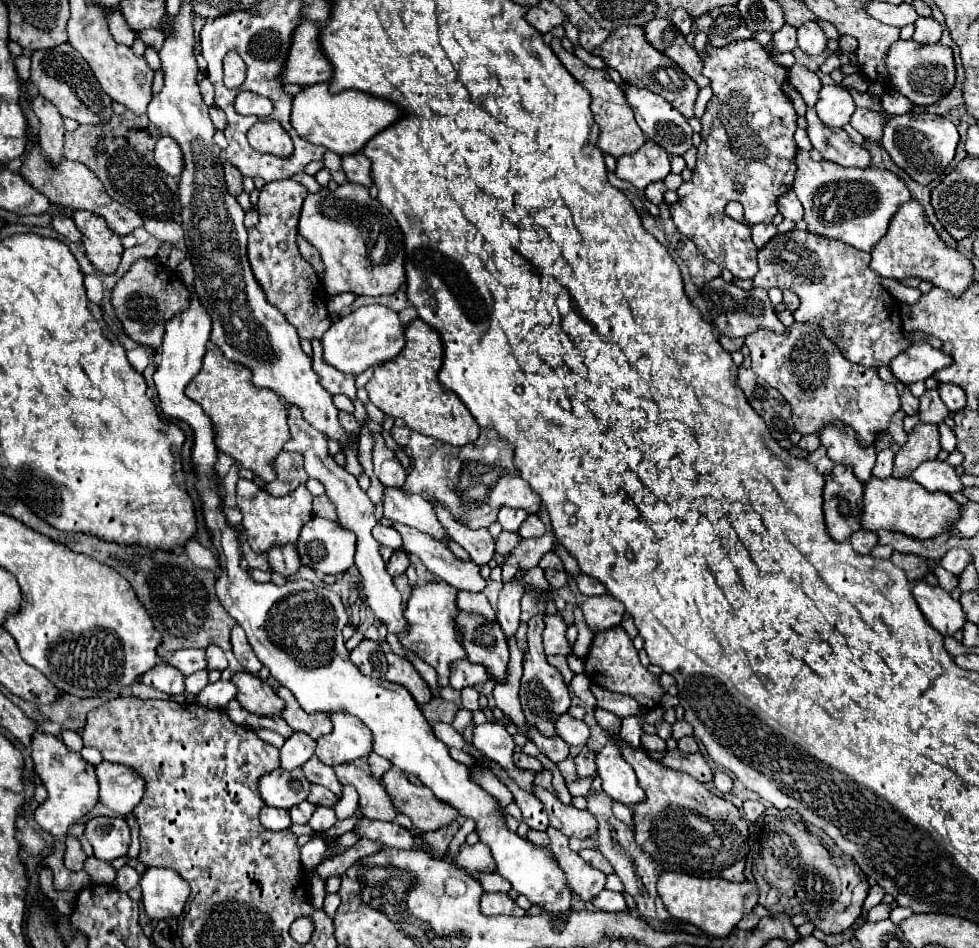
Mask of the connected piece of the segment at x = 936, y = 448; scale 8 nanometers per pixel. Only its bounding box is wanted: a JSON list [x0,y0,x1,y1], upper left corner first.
[893,423,941,479]

